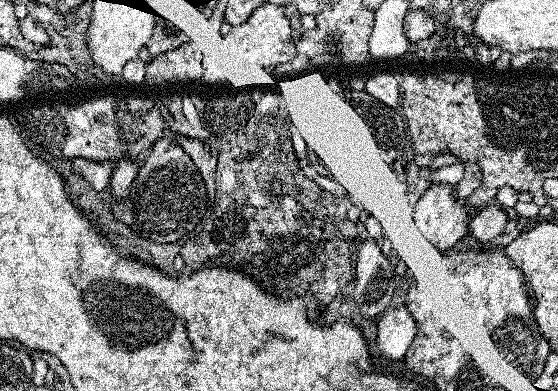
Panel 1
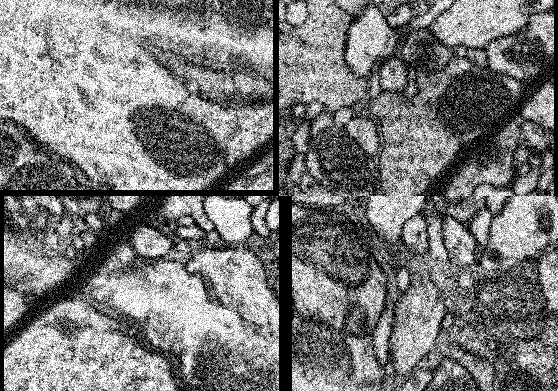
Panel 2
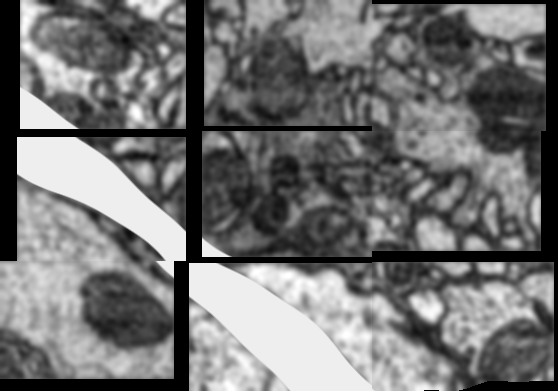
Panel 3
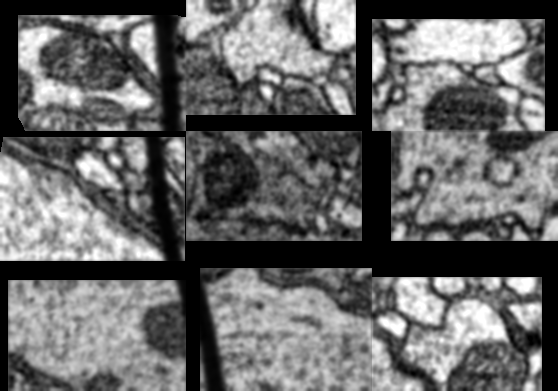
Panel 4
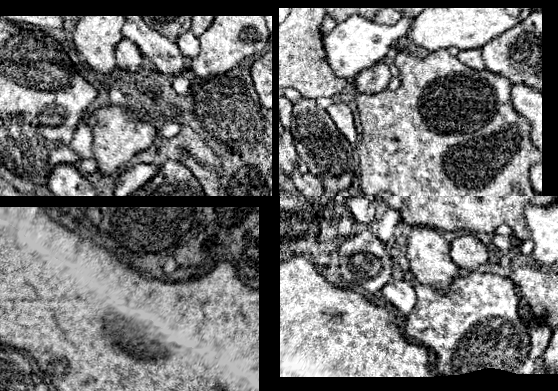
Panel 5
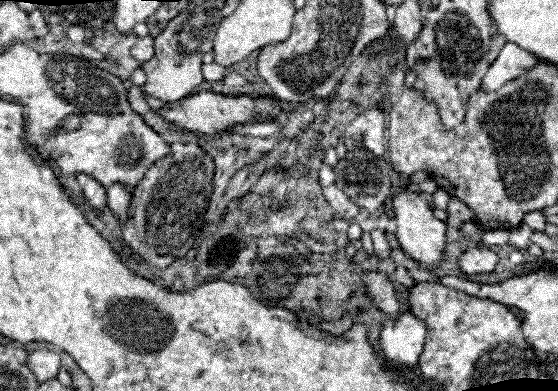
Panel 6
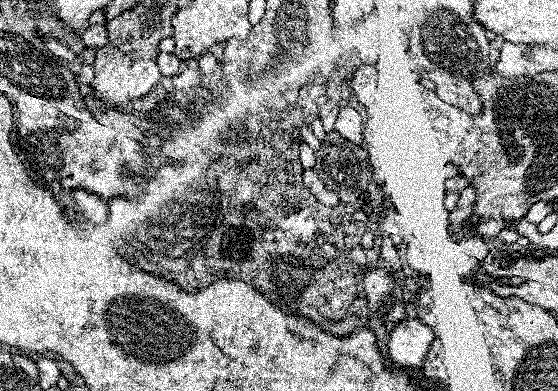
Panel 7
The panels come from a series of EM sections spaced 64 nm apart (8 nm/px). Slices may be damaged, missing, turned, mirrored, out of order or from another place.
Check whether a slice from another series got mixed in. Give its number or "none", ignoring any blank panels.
none

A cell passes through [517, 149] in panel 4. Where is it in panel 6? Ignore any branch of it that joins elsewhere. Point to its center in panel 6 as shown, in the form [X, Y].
[510, 156]

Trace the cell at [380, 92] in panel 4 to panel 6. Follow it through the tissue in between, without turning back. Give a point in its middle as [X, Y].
[409, 23]

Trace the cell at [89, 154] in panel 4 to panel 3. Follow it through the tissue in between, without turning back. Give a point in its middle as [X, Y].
[146, 174]

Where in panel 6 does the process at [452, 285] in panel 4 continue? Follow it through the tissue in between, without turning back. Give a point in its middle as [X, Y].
[478, 260]

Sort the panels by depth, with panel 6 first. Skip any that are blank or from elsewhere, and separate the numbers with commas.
6, 7, 1, 3, 2, 5, 4

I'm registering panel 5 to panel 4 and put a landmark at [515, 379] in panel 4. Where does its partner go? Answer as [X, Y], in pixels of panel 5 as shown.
[520, 352]

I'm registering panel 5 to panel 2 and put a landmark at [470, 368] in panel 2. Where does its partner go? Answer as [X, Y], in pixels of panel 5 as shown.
[197, 173]

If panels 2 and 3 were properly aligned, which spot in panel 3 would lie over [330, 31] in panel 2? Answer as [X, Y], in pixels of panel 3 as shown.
[348, 2]

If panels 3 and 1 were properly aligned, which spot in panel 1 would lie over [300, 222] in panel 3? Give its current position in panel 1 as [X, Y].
[259, 241]

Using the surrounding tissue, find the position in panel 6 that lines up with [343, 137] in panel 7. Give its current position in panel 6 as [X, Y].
[363, 146]

